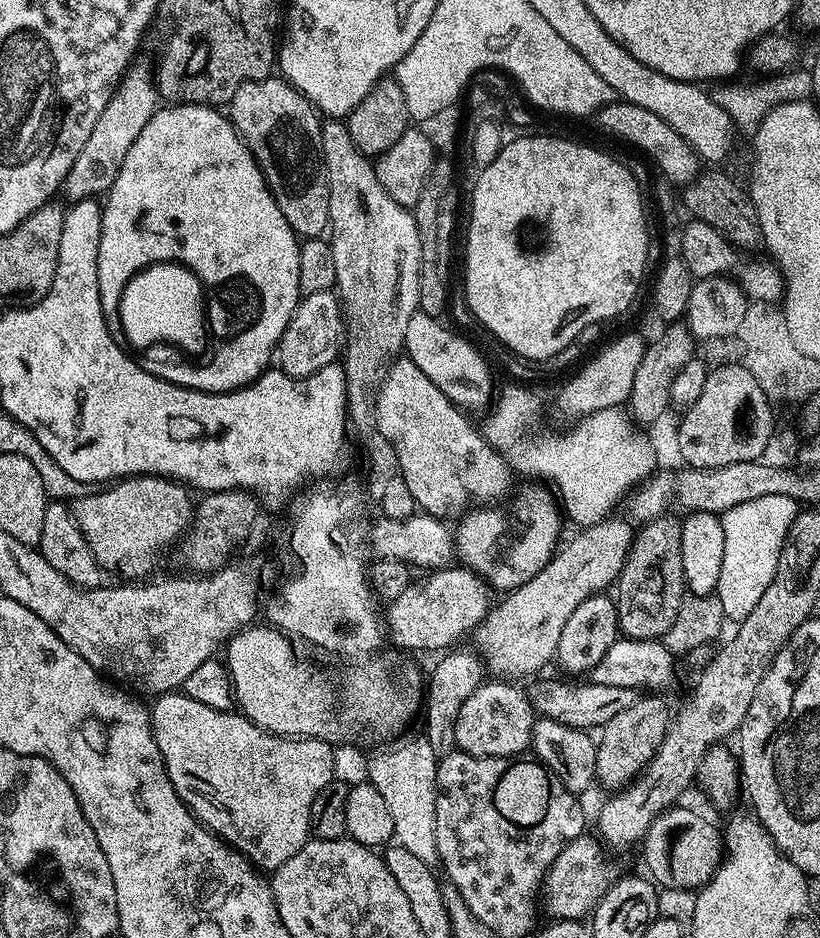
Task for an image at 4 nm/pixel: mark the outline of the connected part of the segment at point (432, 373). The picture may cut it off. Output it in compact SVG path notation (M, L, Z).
M419 310L412 315L404 339L407 359L413 360L426 374L426 378L430 378L430 382L434 382L434 386L438 386L438 390L442 390L442 394L446 394L446 398L450 398L453 404L464 410L487 409L493 399L492 372L483 354L470 341L455 336L440 323L437 317L428 316Z

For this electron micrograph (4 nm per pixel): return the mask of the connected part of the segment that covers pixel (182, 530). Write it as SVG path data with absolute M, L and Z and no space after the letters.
M129 476L103 490L94 490L89 496L71 501L70 511L100 567L105 570L117 568L125 581L140 582L151 577L148 575L159 566L160 555L175 542L176 536L183 537L187 533L194 515L191 494L180 481L169 480L167 476Z

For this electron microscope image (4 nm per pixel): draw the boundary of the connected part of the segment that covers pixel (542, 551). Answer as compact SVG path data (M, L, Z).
M532 484L529 488L522 489L520 493L517 491L511 497L512 505L508 509L500 508L504 506L476 506L463 513L458 520L460 525L455 525L454 528L454 552L459 563L483 576L493 589L511 590L519 584L530 582L530 578L534 578L534 574L538 574L538 570L545 568L552 559L558 548L556 539L560 536L562 509L557 497L547 487L545 488Z

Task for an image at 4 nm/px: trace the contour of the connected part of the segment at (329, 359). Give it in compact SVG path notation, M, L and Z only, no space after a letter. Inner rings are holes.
M337 293L301 295L300 304L294 310L282 338L276 343L274 360L279 371L297 378L309 376L322 370L322 366L337 363L345 339L344 314Z

